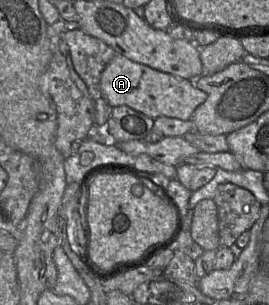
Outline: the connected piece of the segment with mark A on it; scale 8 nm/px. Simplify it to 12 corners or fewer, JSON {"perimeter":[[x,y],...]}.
{"perimeter":[[118,53],[99,92],[153,119],[190,120],[207,99],[194,81]]}

